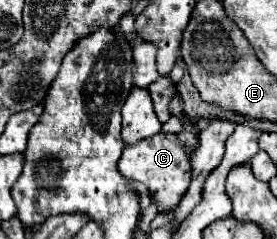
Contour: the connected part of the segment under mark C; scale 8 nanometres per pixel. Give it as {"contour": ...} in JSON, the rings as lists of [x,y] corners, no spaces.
{"contour":[[[158,133],[152,139],[144,139],[142,143],[128,145],[118,163],[118,171],[122,177],[142,181],[148,187],[150,199],[156,201],[158,205],[158,213],[168,213],[170,209],[174,209],[190,185],[188,155],[182,143],[178,143],[176,135]]]}

